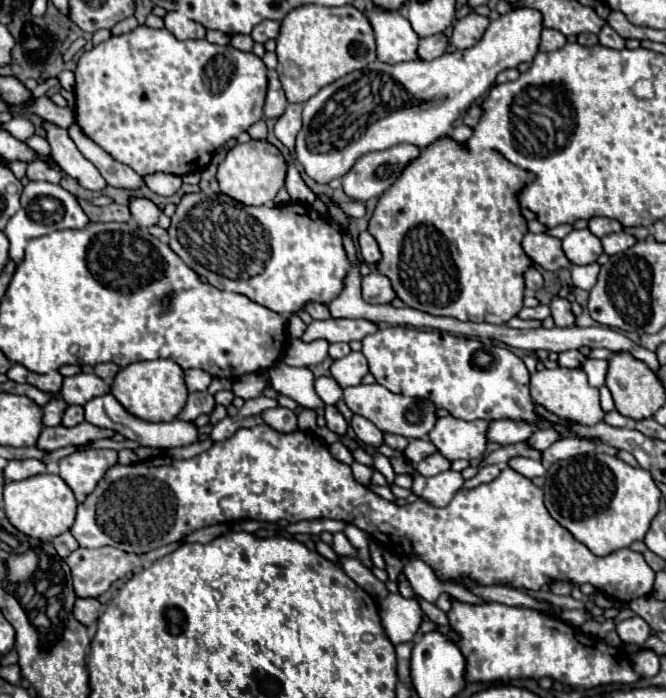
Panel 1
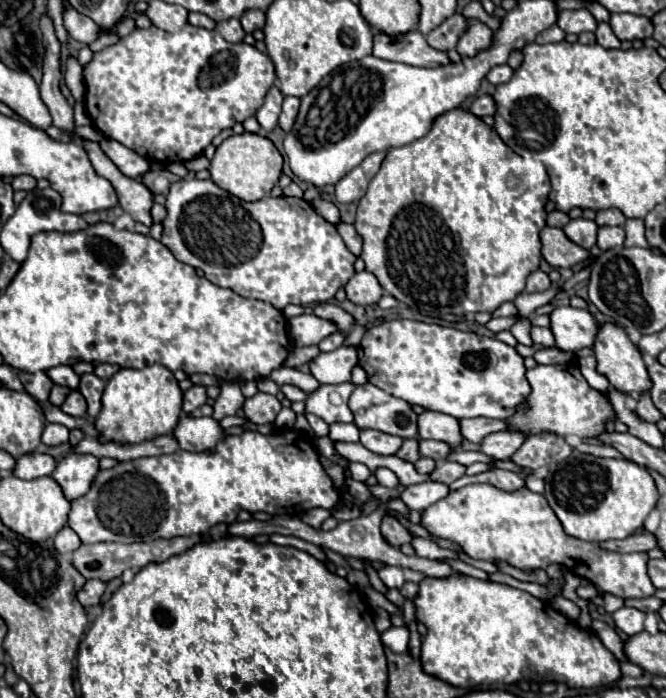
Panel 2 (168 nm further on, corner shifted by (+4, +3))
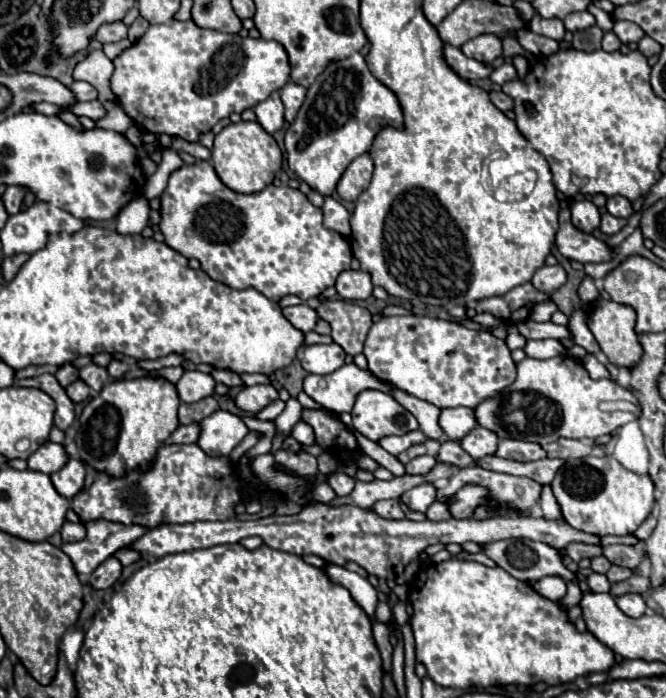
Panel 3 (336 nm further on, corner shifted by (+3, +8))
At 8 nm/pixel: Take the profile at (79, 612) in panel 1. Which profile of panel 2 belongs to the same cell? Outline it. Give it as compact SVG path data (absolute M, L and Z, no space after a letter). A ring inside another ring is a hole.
M89 579L89 581L83 585L83 589L79 591L79 601L81 601L81 605L83 605L83 607L97 605L99 599L101 599L101 595L103 595L103 591L105 591L105 587L107 587L107 583L103 583L103 581L99 581L99 579Z

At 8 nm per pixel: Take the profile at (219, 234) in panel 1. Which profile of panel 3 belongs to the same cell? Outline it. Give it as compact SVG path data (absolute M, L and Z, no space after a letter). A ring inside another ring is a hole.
M198 160L192 166L182 166L180 170L172 172L160 198L160 230L164 234L164 242L186 258L198 258L202 270L212 280L230 288L254 288L272 302L278 302L290 294L308 300L334 286L336 276L350 268L352 250L348 240L322 224L322 210L310 204L300 190L270 184L256 194L238 194L222 184L210 162Z

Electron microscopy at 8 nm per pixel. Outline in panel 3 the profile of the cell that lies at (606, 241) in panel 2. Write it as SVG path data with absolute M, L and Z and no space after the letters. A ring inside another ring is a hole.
M602 214L602 224L600 224L600 232L610 236L610 234L618 234L622 228L626 226L624 218L614 218L612 214Z

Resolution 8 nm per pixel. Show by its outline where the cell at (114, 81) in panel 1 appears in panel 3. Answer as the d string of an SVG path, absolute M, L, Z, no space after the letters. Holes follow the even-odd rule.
M192 20L150 26L112 64L112 94L134 126L142 132L178 136L188 142L198 142L204 132L210 132L218 120L232 112L242 114L254 108L290 80L288 54L278 42L200 28Z

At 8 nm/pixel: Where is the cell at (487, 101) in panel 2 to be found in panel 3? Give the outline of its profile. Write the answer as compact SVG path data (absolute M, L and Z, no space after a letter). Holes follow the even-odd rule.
M488 92L488 96L490 96L490 102L498 108L498 110L502 110L502 112L506 112L506 110L512 110L512 98L510 96L506 96L504 92Z

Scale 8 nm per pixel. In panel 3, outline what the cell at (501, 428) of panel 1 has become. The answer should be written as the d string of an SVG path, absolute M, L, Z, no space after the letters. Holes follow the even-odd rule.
M444 408L440 414L440 426L452 440L462 440L472 428L476 428L476 416L472 408Z

